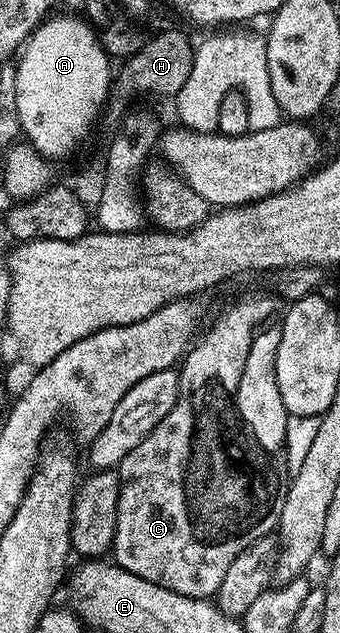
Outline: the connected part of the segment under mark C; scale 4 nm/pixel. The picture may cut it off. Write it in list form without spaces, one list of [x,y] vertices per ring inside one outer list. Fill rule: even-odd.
[[[255,295],[252,299],[243,299],[240,303],[233,304],[208,329],[207,336],[203,340],[200,338],[188,350],[181,360],[179,399],[173,405],[173,409],[147,434],[145,441],[141,441],[141,445],[137,445],[137,449],[133,449],[122,459],[117,468],[119,472],[119,500],[117,501],[117,517],[115,518],[114,562],[145,581],[156,583],[165,589],[181,593],[185,597],[206,600],[215,597],[218,593],[218,586],[224,580],[225,573],[228,572],[233,559],[247,546],[251,546],[258,539],[272,534],[279,525],[279,514],[283,508],[285,480],[289,475],[287,452],[283,449],[289,416],[281,401],[281,393],[275,376],[275,354],[277,353],[277,345],[281,341],[283,316],[285,314],[284,308],[282,306],[279,308],[280,300],[275,299],[270,299],[267,295]]]

